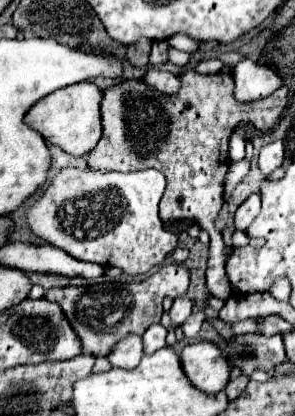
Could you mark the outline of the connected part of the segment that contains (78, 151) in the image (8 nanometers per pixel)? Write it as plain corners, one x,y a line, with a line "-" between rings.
79,82
51,92
49,96
35,102
25,114
25,122
43,134
47,144
55,144
67,154
83,156
95,148
101,138
101,102
103,92
93,82

